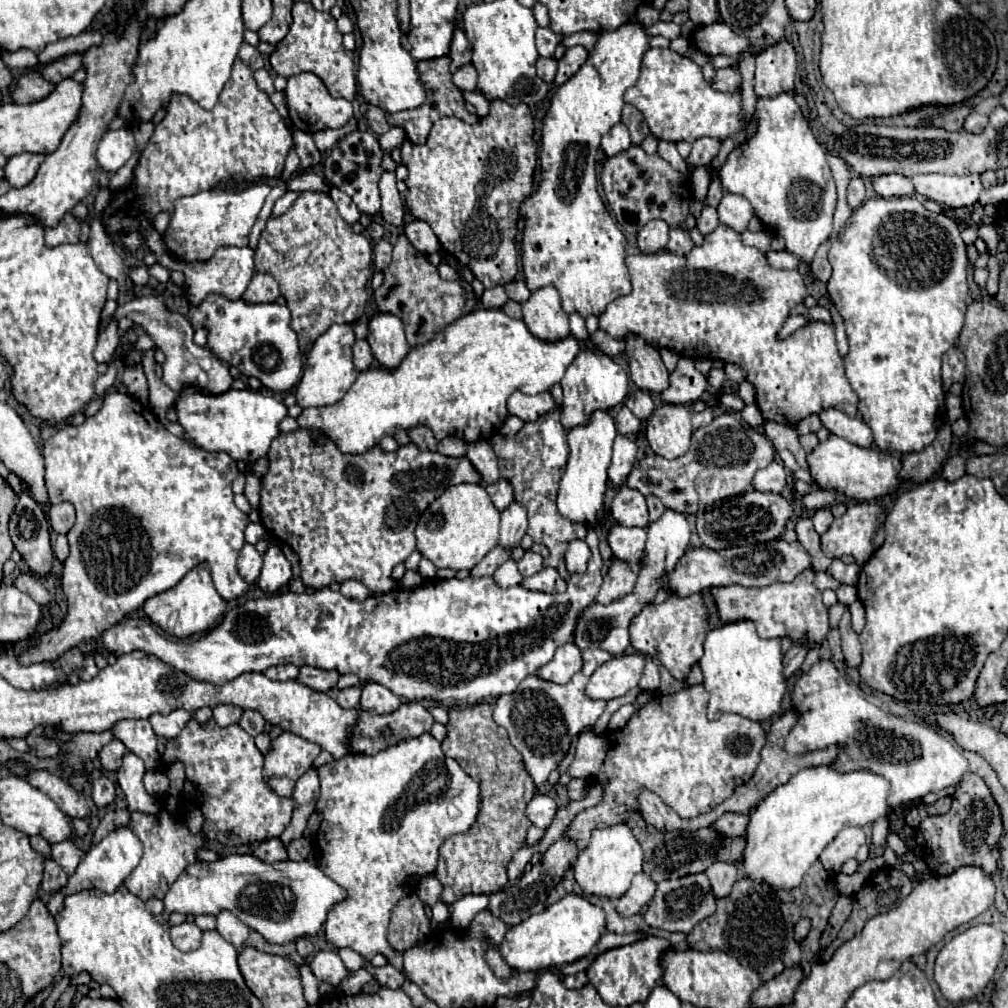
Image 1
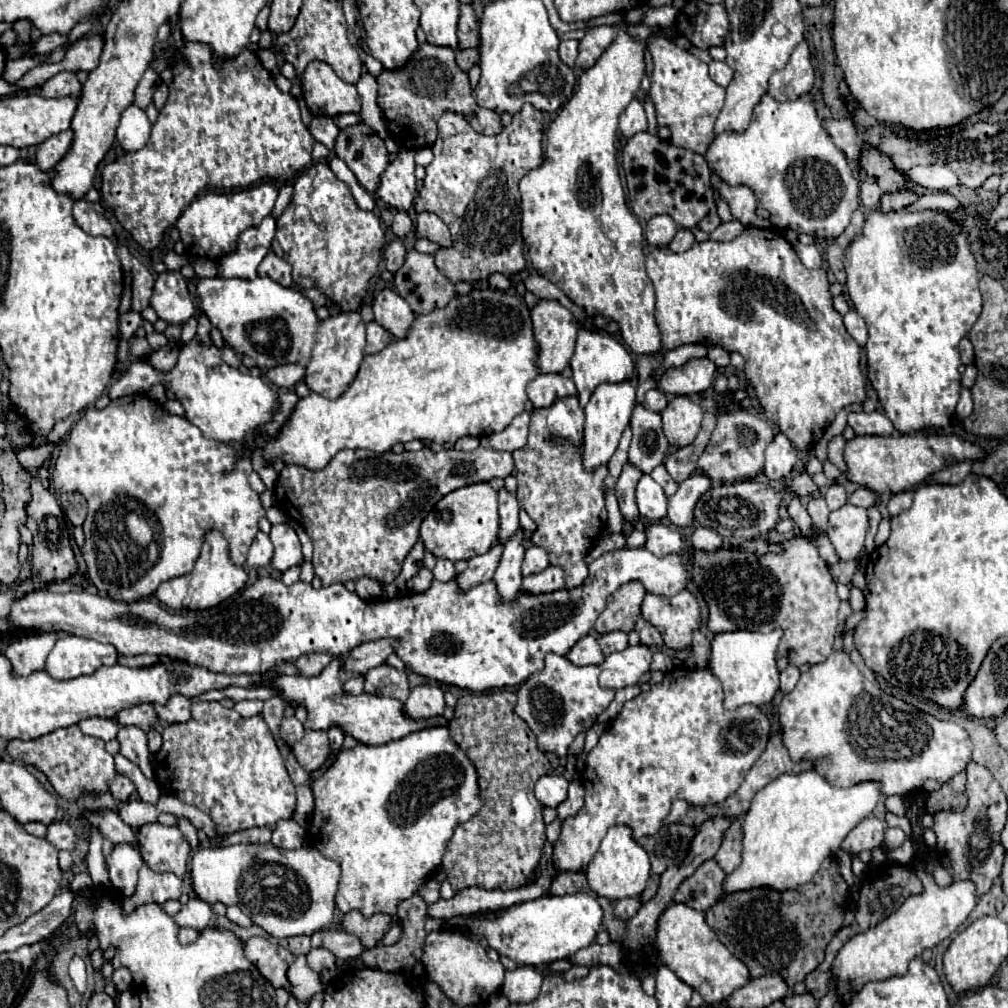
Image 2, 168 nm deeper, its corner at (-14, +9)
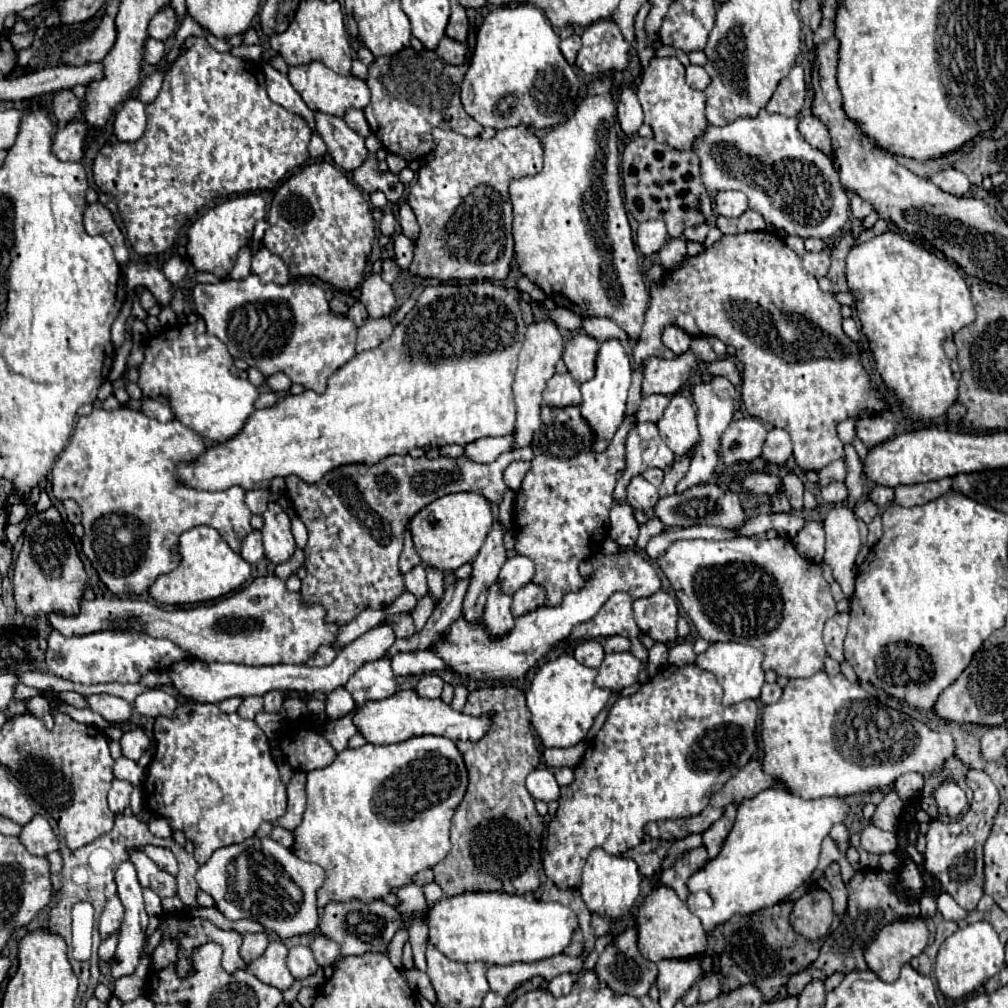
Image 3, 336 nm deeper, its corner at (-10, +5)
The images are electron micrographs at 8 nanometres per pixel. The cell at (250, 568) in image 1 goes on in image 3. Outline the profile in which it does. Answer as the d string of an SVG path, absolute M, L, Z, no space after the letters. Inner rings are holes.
M251 531L245 539L243 539L243 547L241 547L241 557L247 563L257 563L265 557L263 553L263 541L261 541L261 533L259 531Z

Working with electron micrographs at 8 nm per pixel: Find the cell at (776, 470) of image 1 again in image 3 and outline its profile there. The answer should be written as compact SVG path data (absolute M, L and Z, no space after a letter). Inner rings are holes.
M771 429L767 435L767 441L763 445L763 455L767 463L771 465L785 465L787 459L791 457L791 439L783 429Z

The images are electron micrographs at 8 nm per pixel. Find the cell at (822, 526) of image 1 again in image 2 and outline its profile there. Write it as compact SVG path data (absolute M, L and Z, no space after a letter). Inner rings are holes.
M833 483L827 491L825 491L825 501L829 505L831 511L843 507L847 503L847 493L845 493L845 487L839 485L839 483Z

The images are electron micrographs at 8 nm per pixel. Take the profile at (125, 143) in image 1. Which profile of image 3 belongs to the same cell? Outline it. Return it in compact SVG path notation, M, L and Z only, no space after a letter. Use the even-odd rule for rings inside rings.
M127 99L115 113L113 131L119 141L133 143L145 133L145 105L139 99Z

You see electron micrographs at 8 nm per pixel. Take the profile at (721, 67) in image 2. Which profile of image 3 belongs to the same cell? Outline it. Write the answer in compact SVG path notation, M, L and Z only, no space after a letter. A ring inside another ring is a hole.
M689 65L687 67L687 83L693 87L693 89L705 89L709 83L711 83L711 77L707 75L707 71L703 67L697 67L697 65Z

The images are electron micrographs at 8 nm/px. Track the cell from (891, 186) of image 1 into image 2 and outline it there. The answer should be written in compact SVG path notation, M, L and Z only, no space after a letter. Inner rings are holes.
M917 165L907 173L915 185L921 185L931 191L949 191L959 185L959 179L951 169L947 169L947 165L929 165L929 167Z

